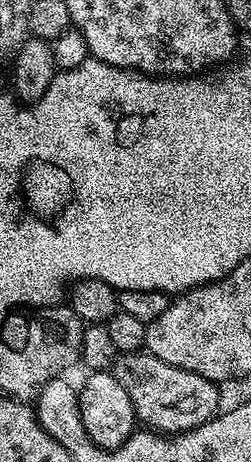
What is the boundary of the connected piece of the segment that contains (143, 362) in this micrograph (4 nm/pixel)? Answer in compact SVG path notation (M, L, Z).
M147 350L126 352L117 355L114 360L114 371L118 382L130 394L134 402L137 421L160 434L179 434L204 424L217 415L220 404L220 392L215 383L202 374L170 366L162 358L154 358Z

